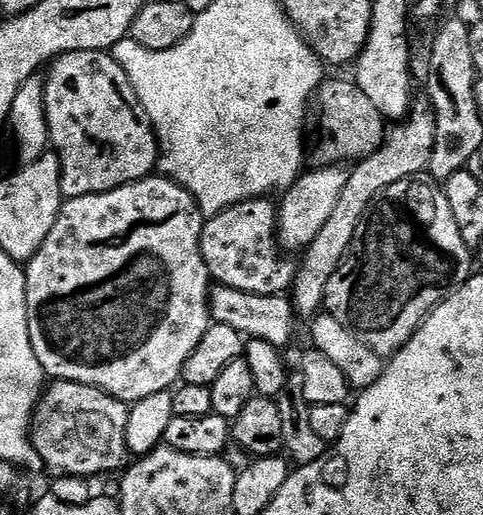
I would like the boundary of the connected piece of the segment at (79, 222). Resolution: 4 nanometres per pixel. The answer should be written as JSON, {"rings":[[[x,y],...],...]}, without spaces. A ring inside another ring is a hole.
{"rings":[[[167,176],[143,178],[139,182],[130,182],[104,194],[66,199],[59,209],[57,224],[53,224],[53,232],[49,232],[45,244],[41,244],[39,251],[25,266],[29,336],[44,375],[61,382],[80,382],[86,386],[96,386],[98,390],[104,390],[109,396],[128,404],[145,400],[145,396],[154,396],[162,390],[171,390],[182,379],[185,360],[193,356],[193,348],[201,344],[201,336],[205,336],[213,321],[209,305],[213,279],[203,259],[204,221],[205,215],[199,209],[199,199],[190,194],[182,184]]]}

